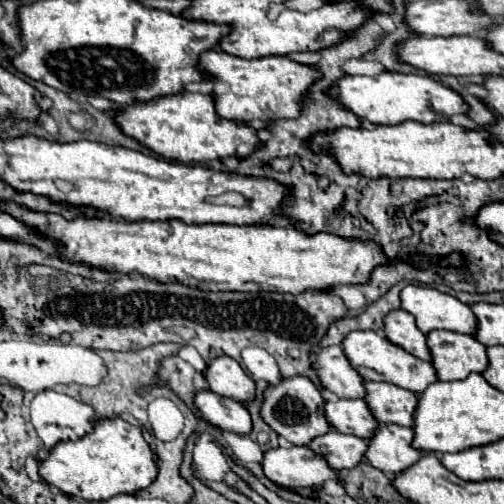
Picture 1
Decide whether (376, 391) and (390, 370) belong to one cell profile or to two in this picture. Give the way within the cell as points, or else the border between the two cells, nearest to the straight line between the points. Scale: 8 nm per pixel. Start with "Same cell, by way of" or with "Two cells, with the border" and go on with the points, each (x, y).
Two cells, with the border (366, 381), (396, 384), (399, 388), (405, 388), (405, 390), (418, 394)

